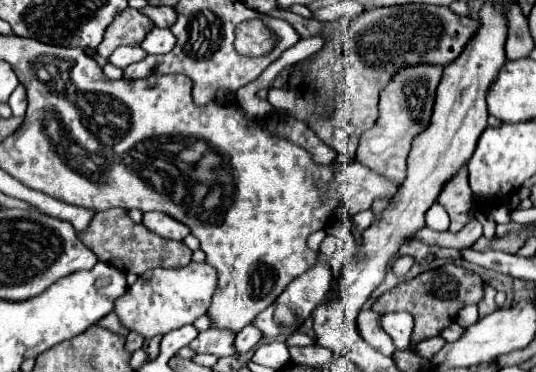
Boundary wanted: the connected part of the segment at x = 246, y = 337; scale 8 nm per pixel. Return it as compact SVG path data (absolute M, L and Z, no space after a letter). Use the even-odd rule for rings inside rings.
M247 325L233 341L237 355L243 355L249 349L253 349L259 343L259 339L261 339L261 333L257 333L257 329L253 329L253 325Z

